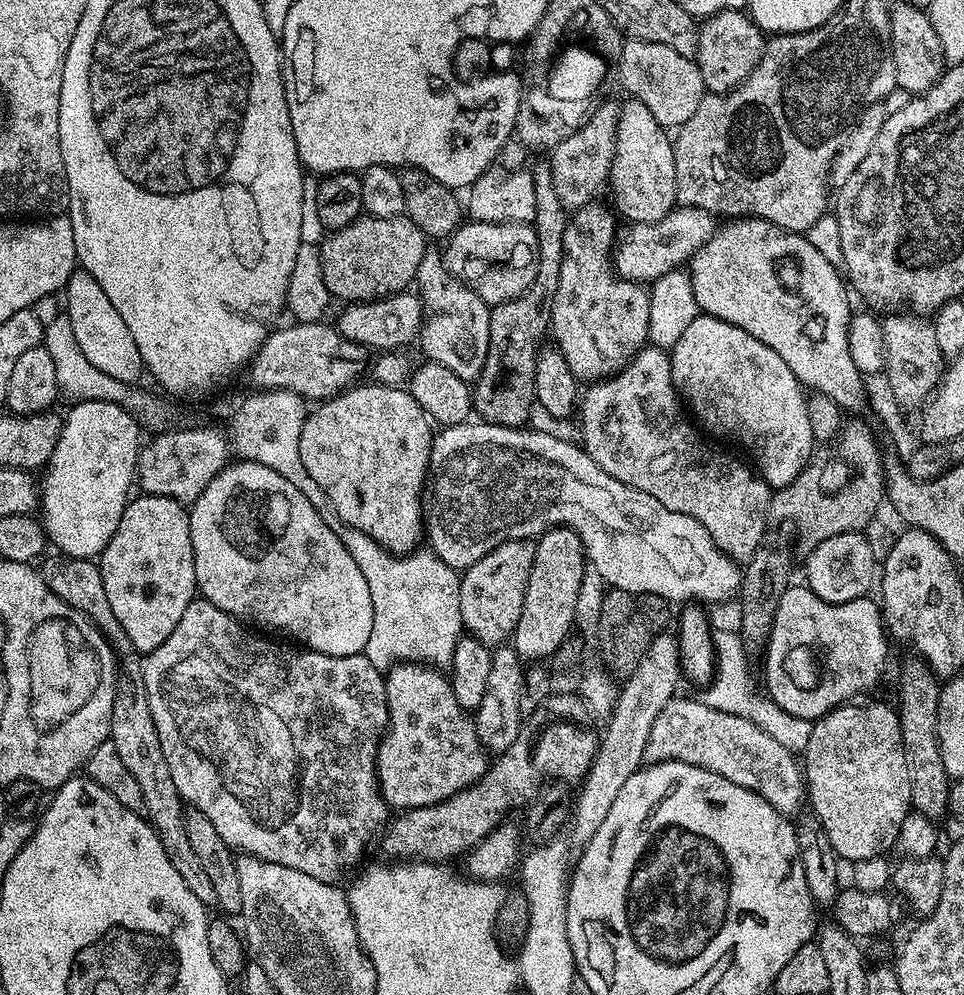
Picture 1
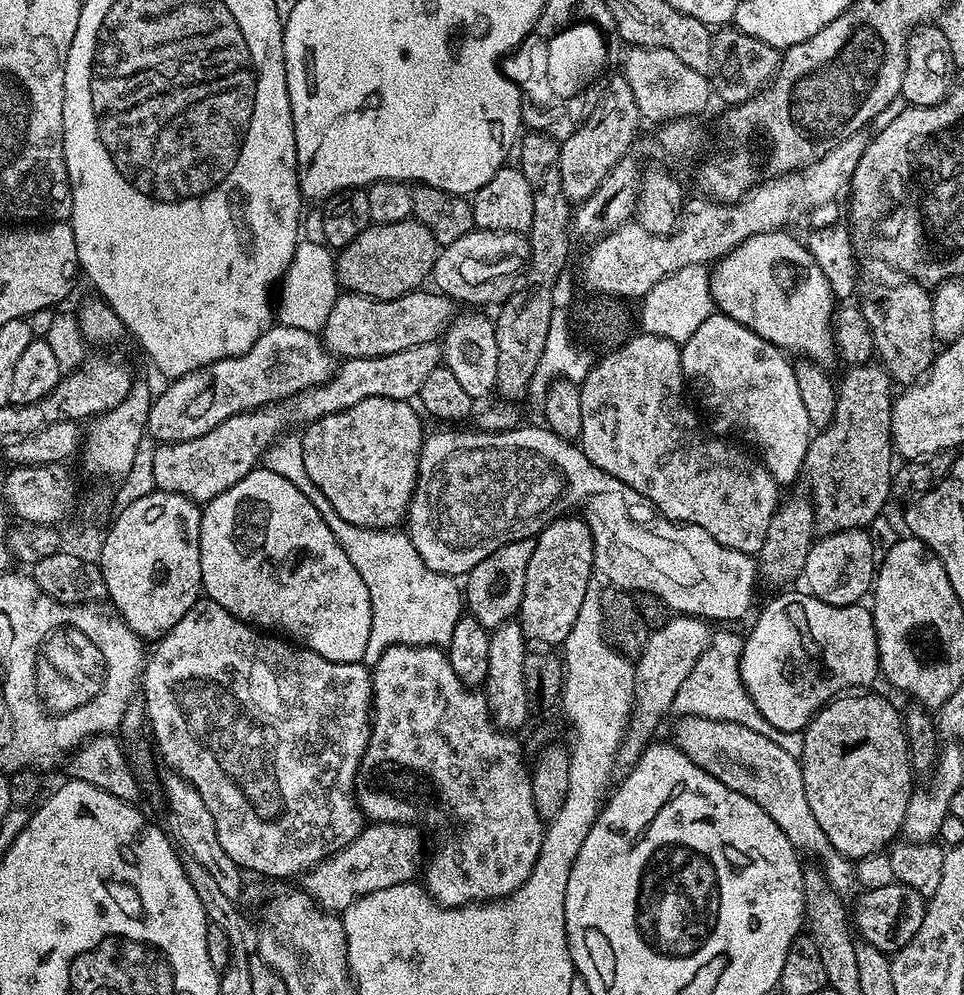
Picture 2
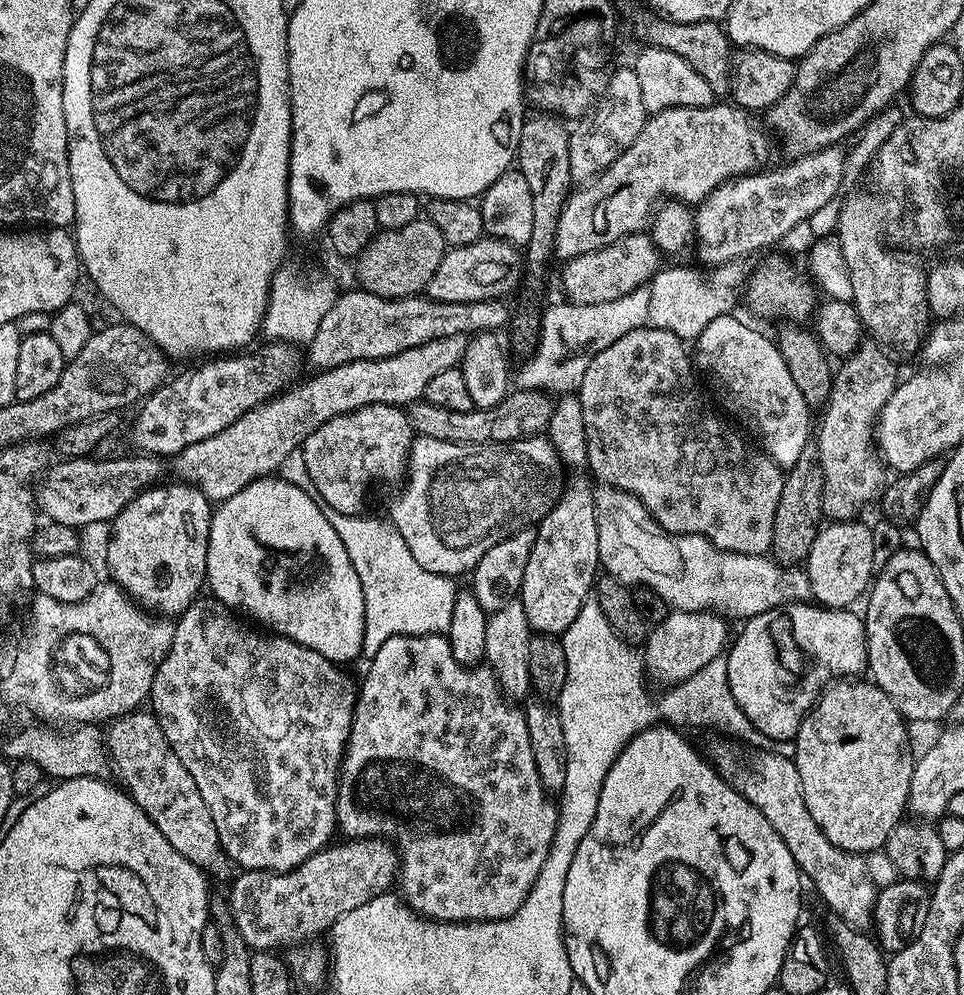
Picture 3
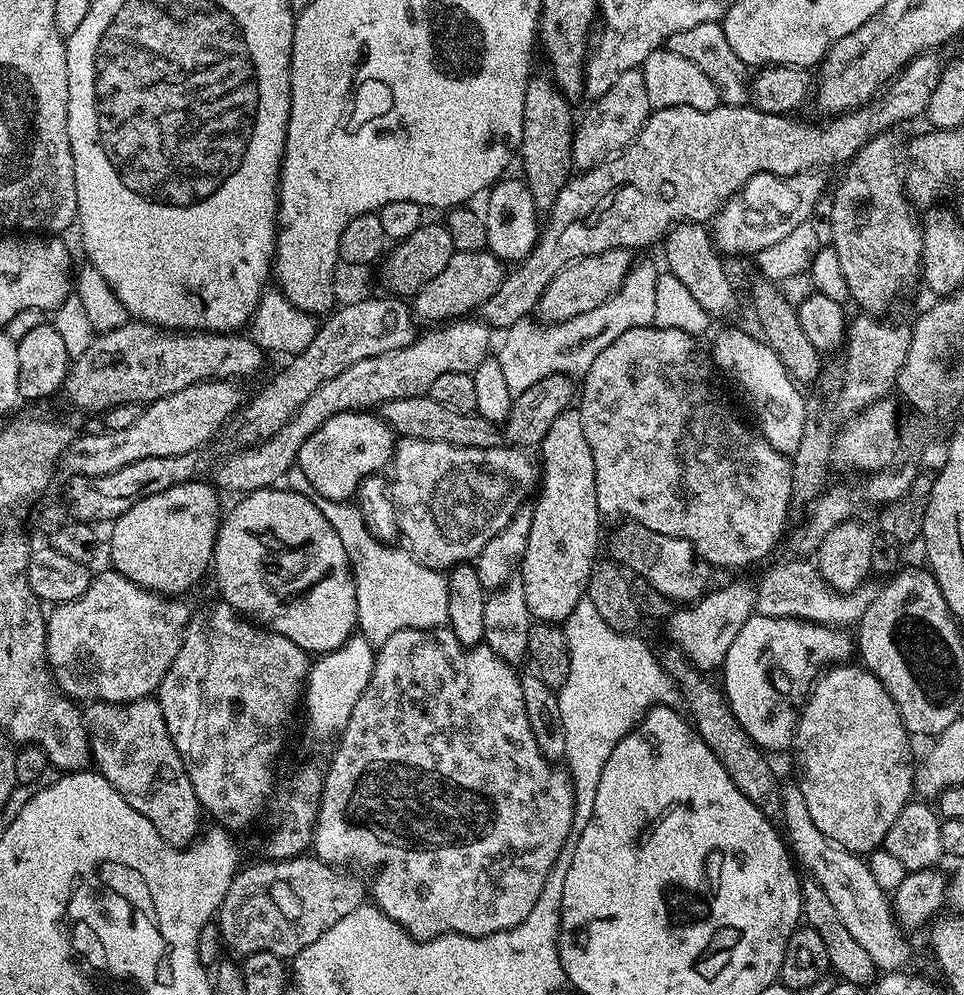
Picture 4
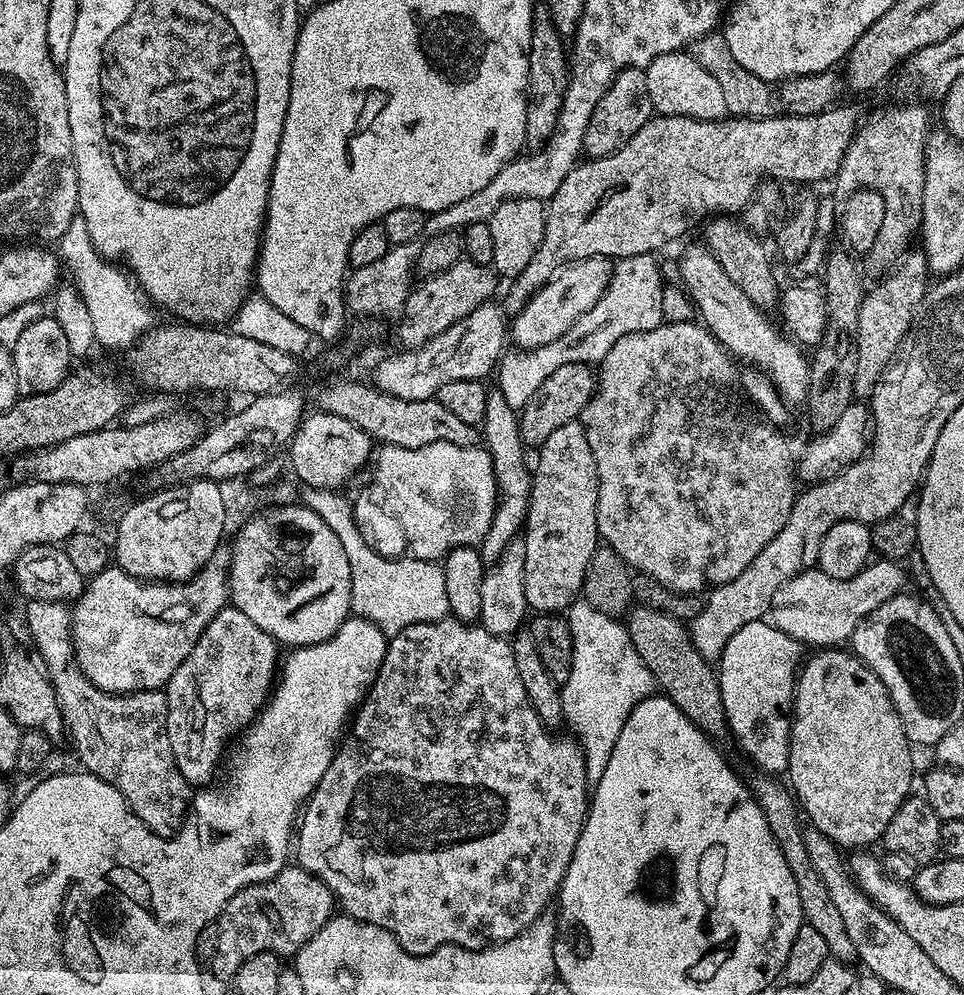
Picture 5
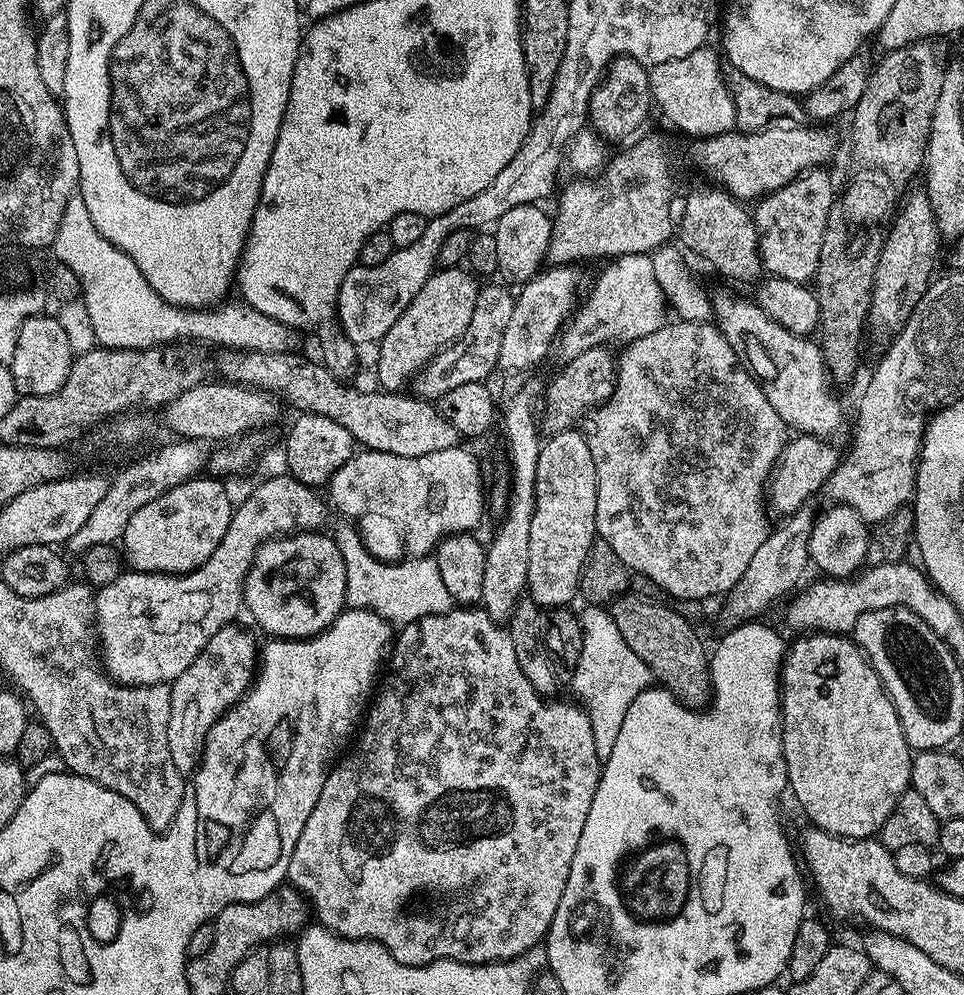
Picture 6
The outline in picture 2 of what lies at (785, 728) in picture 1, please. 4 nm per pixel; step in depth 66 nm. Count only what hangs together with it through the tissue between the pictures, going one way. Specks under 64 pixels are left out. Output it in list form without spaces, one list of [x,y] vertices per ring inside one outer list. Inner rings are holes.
[[[717,631],[713,635],[708,649],[704,651],[702,658],[694,666],[690,678],[686,678],[686,682],[682,682],[672,703],[671,711],[676,712],[677,717],[697,716],[698,718],[710,718],[718,722],[734,722],[738,726],[746,726],[750,730],[770,738],[778,746],[782,746],[782,750],[786,750],[786,754],[800,757],[804,733],[787,732],[770,726],[770,722],[766,722],[766,718],[762,718],[758,706],[754,706],[740,673],[743,649],[744,636],[741,633]]]

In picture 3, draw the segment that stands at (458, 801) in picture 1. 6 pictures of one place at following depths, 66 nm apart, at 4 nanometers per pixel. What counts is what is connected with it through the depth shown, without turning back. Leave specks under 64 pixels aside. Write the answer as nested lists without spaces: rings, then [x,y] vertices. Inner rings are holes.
[[[348,838],[343,841],[345,844],[333,843],[331,846],[325,846],[320,852],[316,852],[310,858],[306,858],[306,862],[302,862],[297,868],[292,868],[289,872],[250,872],[247,870],[241,871],[239,875],[231,881],[232,893],[226,896],[228,909],[232,911],[234,918],[234,926],[238,926],[238,934],[242,934],[242,938],[248,943],[249,949],[252,950],[280,950],[283,944],[292,944],[288,946],[300,946],[311,936],[316,936],[319,932],[327,933],[334,922],[338,922],[338,918],[342,918],[342,914],[346,914],[350,910],[358,910],[358,906],[366,906],[366,902],[370,902],[370,898],[378,898],[385,895],[389,891],[388,888],[397,883],[398,873],[400,870],[400,861],[397,857],[395,847],[389,841],[379,838],[370,840],[358,840]]]

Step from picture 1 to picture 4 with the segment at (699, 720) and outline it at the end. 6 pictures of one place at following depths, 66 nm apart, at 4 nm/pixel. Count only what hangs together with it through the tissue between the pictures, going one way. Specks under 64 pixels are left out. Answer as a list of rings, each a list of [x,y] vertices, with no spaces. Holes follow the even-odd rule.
[[[785,783],[782,788],[782,832],[790,845],[791,853],[801,869],[804,868],[811,879],[826,890],[834,910],[838,910],[846,930],[866,949],[866,954],[874,958],[874,966],[881,973],[898,972],[909,967],[912,948],[902,934],[902,928],[893,915],[893,905],[889,893],[874,882],[867,863],[857,853],[848,852],[842,845],[834,844],[814,826],[814,818],[806,810],[806,798],[802,798],[799,783]]]

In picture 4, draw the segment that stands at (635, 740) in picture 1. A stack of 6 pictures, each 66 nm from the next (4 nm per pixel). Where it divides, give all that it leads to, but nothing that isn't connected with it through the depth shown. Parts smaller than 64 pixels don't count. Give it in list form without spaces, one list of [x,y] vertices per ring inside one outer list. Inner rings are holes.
[[[736,580],[725,588],[705,591],[699,600],[680,606],[666,620],[668,636],[673,645],[679,648],[684,656],[705,674],[723,669],[726,654],[730,654],[730,646],[734,638],[738,638],[738,630],[746,626],[746,622],[756,612],[756,590],[744,580]]]

